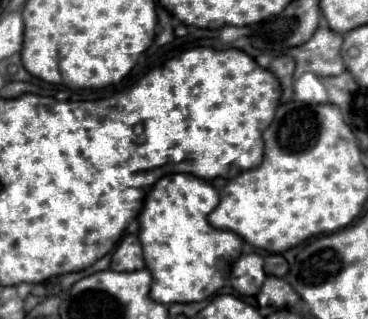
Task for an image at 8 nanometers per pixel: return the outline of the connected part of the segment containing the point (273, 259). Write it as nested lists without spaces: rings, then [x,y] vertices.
[[[270,254],[270,256],[266,256],[264,262],[266,262],[266,274],[284,276],[288,272],[288,262],[280,254]]]

